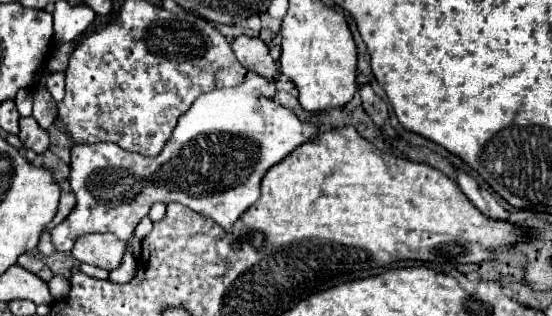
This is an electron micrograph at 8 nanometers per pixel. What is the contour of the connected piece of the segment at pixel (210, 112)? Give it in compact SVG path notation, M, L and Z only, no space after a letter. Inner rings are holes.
M242 85L232 89L214 89L204 93L194 101L194 105L180 117L174 133L164 145L158 157L144 157L138 153L128 153L114 143L92 143L74 145L70 155L70 187L76 193L76 207L72 213L52 229L52 243L56 251L72 251L78 237L86 233L114 233L129 245L134 227L144 219L154 203L178 201L204 217L214 219L224 229L232 229L232 223L260 197L260 181L264 173L280 163L292 149L300 143L310 141L318 135L318 127L312 123L302 123L290 109L278 105L274 99L262 97L254 89L244 89Z

